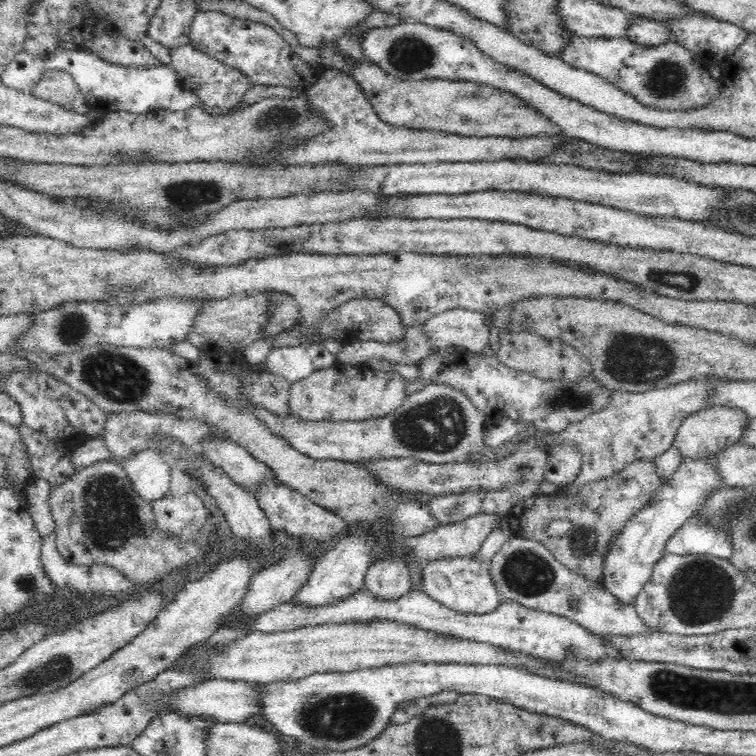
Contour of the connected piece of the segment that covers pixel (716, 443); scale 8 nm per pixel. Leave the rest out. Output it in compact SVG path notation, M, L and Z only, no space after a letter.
M715 404L699 413L686 417L677 428L677 434L673 446L678 448L682 458L702 458L726 450L726 448L740 443L750 426L752 418L749 418L746 410L736 406L716 406Z

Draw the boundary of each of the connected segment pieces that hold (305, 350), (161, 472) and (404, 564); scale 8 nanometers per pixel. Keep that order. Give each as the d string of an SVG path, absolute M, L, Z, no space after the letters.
M310 344L272 348L263 365L276 377L296 384L306 381L318 370L332 368L337 362L337 355L330 353L324 345Z
M145 449L134 452L120 462L142 498L155 500L168 494L170 466L162 460L160 453Z
M404 549L391 551L389 556L369 566L364 588L378 598L400 598L412 588L412 574Z

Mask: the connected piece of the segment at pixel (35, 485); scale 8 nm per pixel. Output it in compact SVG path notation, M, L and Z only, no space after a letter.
M44 478L35 479L25 490L24 505L32 515L39 533L44 537L55 530L55 520L49 503L50 484Z

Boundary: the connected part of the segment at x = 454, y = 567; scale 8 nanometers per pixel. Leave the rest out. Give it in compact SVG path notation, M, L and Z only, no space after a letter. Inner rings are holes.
M440 558L422 565L422 592L438 601L442 606L455 610L457 613L483 615L499 608L502 596L493 585L488 573L489 562L477 561L472 558Z

